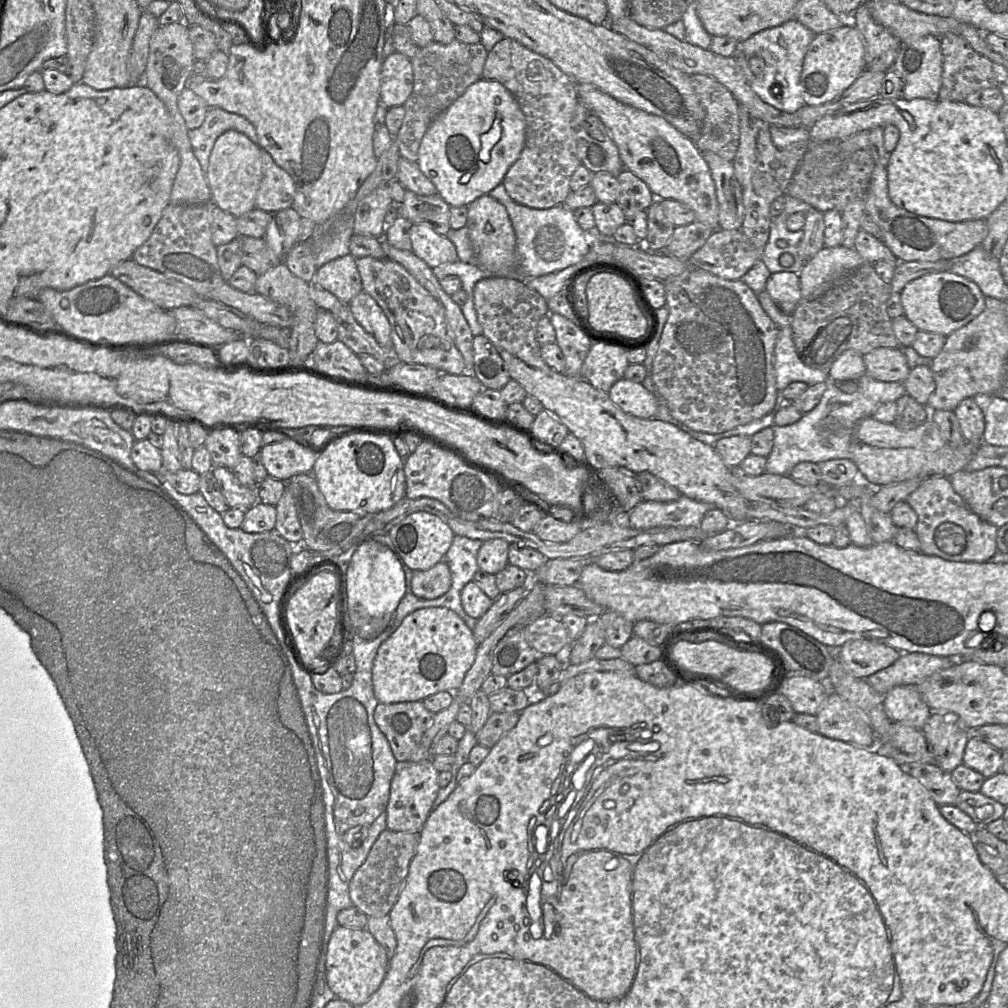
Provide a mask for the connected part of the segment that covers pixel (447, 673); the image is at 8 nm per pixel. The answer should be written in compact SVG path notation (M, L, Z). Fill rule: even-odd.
M418 609L379 646L372 667L372 684L379 703L423 701L441 691L457 691L472 667L478 644L473 631L453 610Z

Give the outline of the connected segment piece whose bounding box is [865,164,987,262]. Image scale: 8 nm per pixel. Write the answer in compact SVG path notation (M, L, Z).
M882 165L873 168L865 195L865 213L869 214L882 232L882 242L899 261L938 261L970 252L987 235L986 219L949 222L916 215L892 203L888 196L887 170Z

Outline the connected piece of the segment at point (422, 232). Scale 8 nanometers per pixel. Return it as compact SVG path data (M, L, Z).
M413 223L410 228L412 252L431 267L458 260L456 247L444 235L440 235L424 224Z

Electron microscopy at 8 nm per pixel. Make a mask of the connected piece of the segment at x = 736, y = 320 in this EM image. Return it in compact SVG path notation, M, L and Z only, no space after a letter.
M692 268L689 272L666 280L664 283L666 303L669 315L662 330L657 354L652 365L652 379L665 400L671 415L692 430L709 434L719 434L741 425L748 424L770 413L777 399L776 377L774 371L774 348L778 338L778 329L761 307L757 295L741 279L728 280L701 268Z

